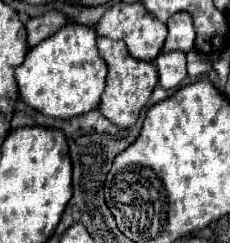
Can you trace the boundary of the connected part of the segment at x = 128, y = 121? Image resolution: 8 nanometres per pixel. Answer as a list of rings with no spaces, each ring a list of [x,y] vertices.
[[[97,37],[97,49],[99,49],[101,59],[105,59],[105,63],[107,63],[107,85],[101,95],[99,109],[107,119],[111,119],[111,123],[115,123],[119,127],[131,127],[131,125],[135,125],[141,109],[145,107],[153,89],[157,87],[159,77],[157,77],[155,63],[133,59],[123,41]]]

